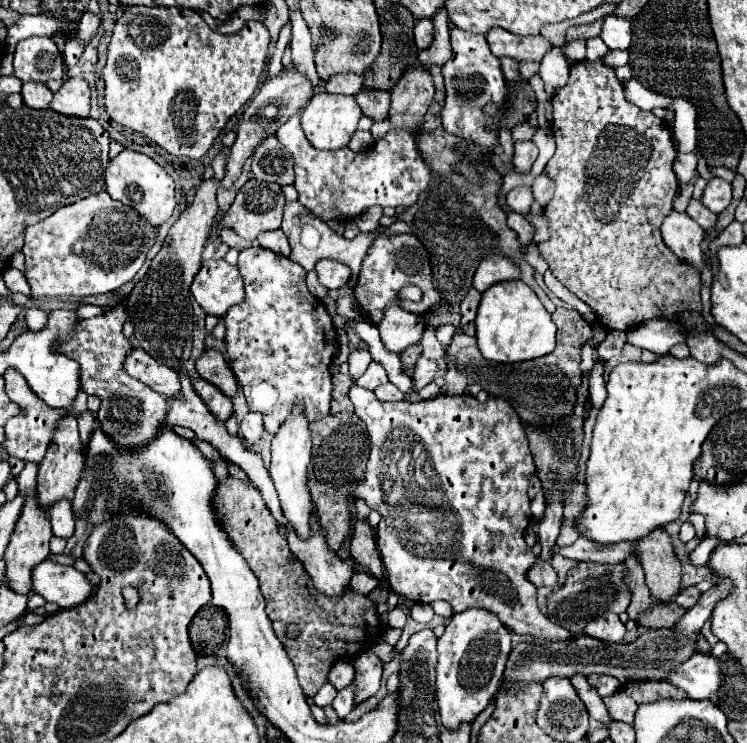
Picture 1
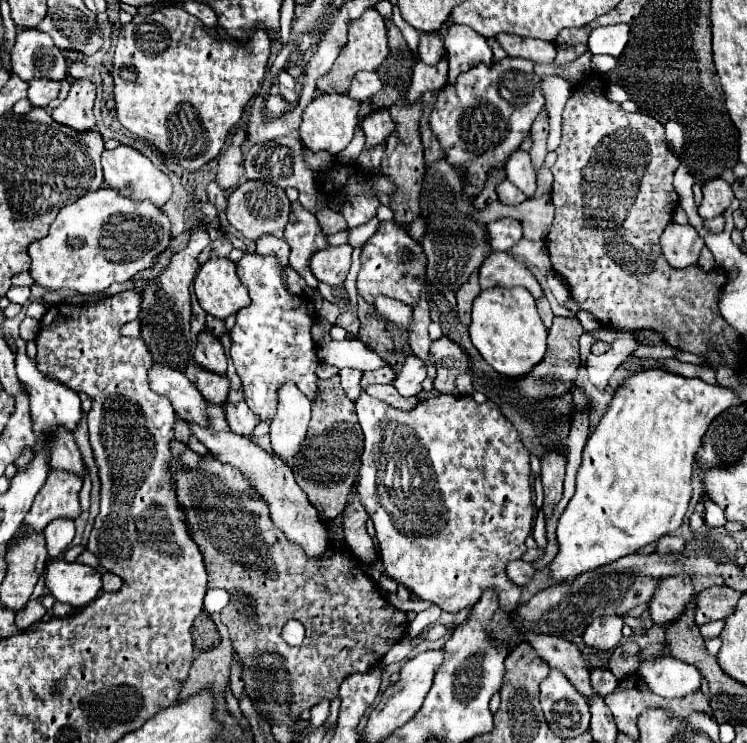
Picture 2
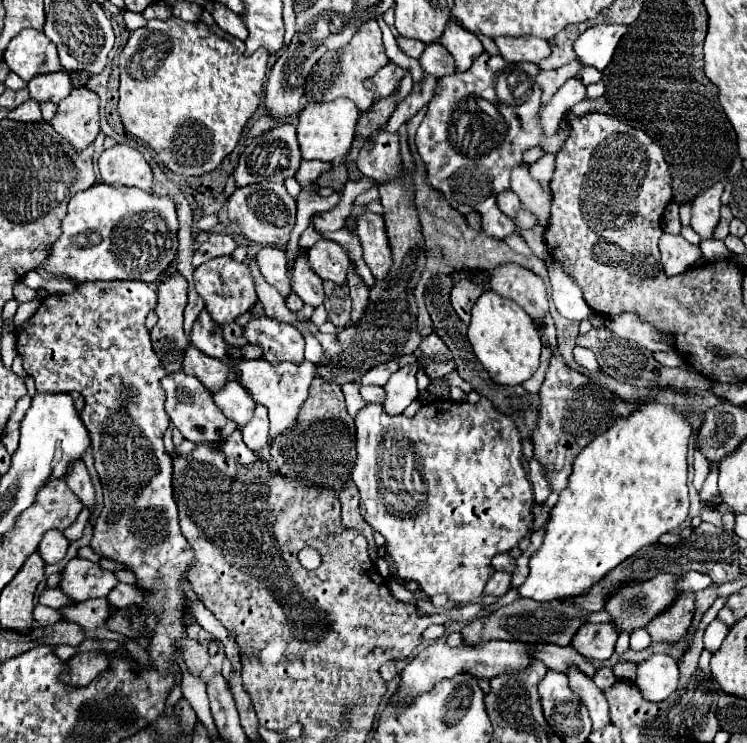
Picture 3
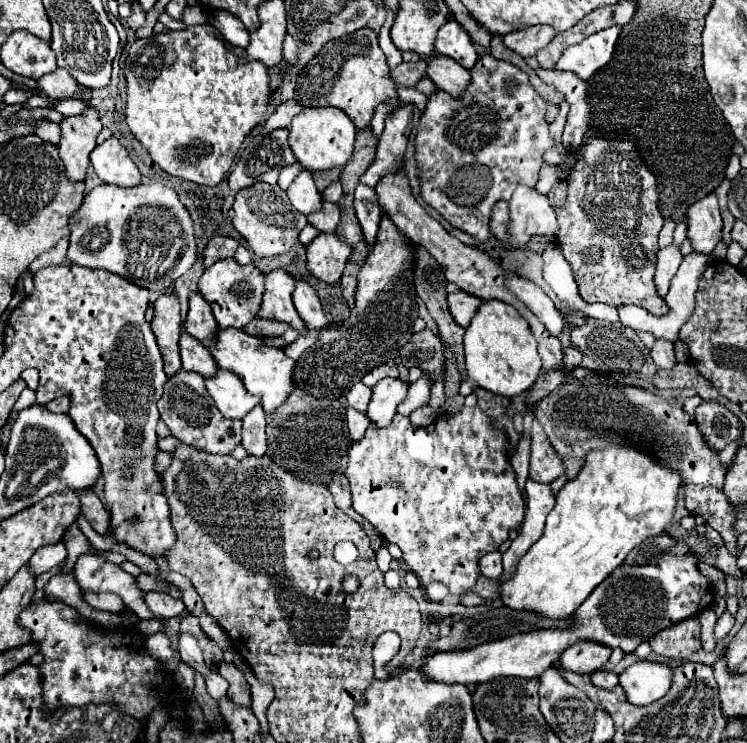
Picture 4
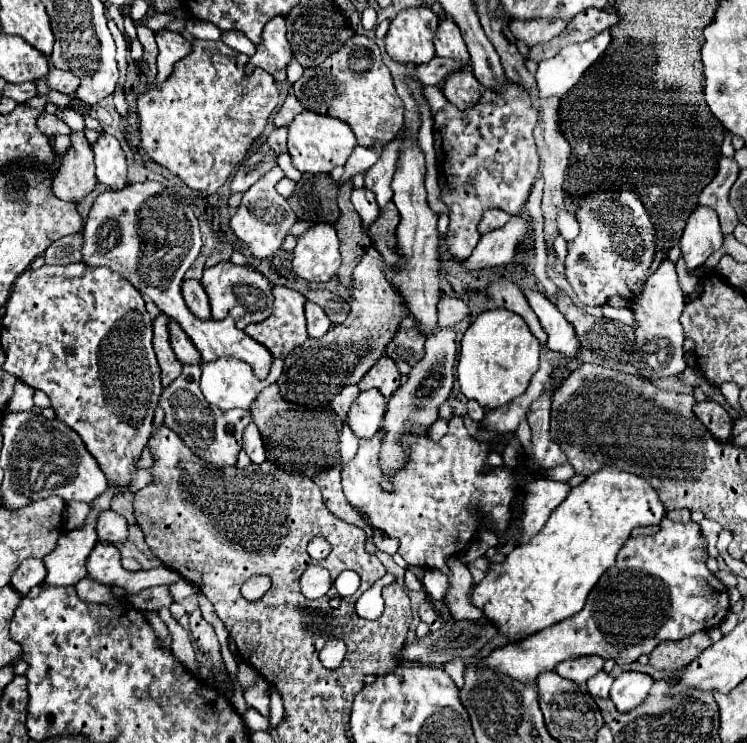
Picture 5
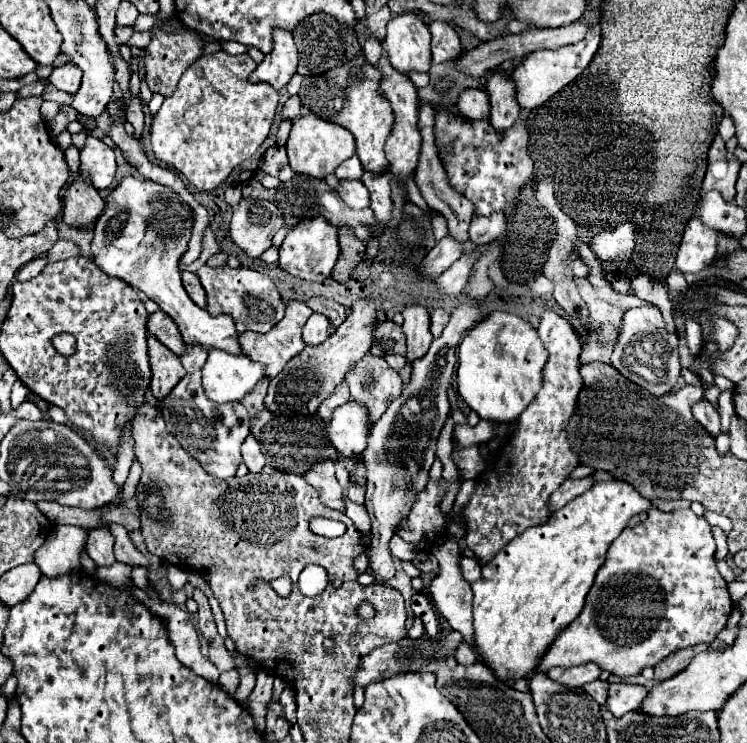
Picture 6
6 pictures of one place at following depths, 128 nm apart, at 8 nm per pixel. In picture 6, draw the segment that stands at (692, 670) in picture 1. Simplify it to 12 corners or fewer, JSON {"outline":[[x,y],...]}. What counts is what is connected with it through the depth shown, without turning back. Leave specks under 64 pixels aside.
{"outline":[[610,684],[606,708],[624,716],[642,704],[646,688]]}

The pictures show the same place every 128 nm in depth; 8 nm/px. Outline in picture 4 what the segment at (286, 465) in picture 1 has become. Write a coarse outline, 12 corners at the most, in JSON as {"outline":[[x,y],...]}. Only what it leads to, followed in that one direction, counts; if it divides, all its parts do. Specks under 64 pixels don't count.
{"outline":[[218,328],[208,352],[264,410],[292,384],[294,360],[244,330]]}

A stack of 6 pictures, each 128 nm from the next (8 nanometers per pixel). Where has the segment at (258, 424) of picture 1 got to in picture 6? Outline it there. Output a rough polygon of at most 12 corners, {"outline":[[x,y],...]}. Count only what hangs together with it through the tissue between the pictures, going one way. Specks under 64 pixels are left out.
{"outline":[[218,348],[202,366],[214,404],[238,402],[264,378],[260,362]]}

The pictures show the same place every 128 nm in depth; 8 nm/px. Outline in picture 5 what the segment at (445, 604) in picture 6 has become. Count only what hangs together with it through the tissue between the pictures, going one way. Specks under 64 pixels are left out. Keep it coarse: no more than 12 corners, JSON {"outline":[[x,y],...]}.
{"outline":[[448,558],[448,588],[442,602],[454,620],[480,620],[470,604],[470,576],[466,564]]}

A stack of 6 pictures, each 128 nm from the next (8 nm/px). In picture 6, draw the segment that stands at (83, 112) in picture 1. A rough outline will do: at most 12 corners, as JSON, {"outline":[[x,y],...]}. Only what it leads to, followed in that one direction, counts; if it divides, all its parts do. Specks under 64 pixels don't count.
{"outline":[[80,176],[64,192],[62,220],[88,228],[106,202]]}

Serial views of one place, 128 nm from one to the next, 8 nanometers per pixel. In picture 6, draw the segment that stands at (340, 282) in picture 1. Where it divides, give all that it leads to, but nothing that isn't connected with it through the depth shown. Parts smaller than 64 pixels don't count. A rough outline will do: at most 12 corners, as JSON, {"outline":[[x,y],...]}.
{"outline":[[324,216],[292,226],[278,250],[288,274],[324,282],[338,228]]}

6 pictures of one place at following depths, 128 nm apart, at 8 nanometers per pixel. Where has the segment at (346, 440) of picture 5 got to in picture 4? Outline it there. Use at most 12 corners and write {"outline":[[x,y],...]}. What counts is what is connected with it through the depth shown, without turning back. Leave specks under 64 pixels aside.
{"outline":[[348,408],[350,440],[358,442],[368,428],[362,412]]}

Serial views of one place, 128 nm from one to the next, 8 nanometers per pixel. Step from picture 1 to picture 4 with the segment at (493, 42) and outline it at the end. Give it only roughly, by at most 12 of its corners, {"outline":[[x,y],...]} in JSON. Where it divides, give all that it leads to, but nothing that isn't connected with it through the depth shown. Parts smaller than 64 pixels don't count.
{"outline":[[530,26],[504,36],[522,58],[536,56],[552,38],[552,26]]}

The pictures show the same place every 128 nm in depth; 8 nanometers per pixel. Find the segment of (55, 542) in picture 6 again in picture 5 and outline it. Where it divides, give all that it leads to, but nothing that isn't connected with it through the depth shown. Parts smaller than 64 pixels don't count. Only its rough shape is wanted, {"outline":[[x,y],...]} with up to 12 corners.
{"outline":[[110,486],[92,502],[84,524],[60,534],[42,558],[46,582],[74,586],[98,542],[100,512],[120,488]]}

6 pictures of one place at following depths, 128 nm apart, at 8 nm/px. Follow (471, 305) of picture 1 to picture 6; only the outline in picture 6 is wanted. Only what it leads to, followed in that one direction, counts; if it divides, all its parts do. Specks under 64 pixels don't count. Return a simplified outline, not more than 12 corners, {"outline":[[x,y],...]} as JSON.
{"outline":[[440,308],[430,314],[430,332],[434,338],[448,324],[448,312]]}

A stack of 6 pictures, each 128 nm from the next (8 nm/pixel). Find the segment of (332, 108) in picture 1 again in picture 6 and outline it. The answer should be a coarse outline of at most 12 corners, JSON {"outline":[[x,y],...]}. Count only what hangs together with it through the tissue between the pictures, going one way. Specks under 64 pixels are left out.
{"outline":[[312,114],[286,142],[292,170],[324,178],[354,154],[354,136]]}

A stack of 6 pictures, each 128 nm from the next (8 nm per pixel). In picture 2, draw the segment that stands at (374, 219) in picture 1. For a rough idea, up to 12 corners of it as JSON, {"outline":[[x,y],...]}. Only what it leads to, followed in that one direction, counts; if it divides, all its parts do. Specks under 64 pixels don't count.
{"outline":[[357,197],[342,206],[348,226],[375,217],[376,197]]}

